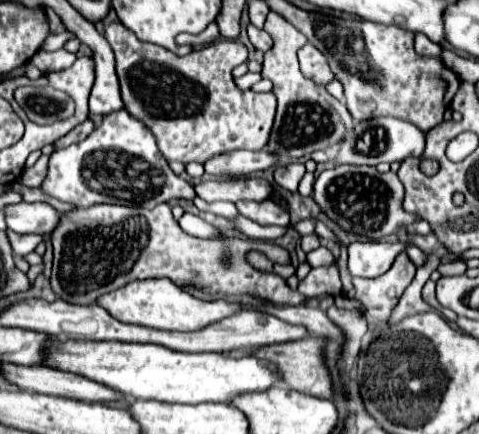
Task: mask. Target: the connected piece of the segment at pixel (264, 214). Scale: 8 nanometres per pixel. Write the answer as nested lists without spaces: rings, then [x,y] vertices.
[[[264,200],[264,202],[236,202],[236,208],[242,216],[262,224],[262,226],[288,226],[290,224],[290,216],[280,210],[278,206],[274,206],[272,200]]]

